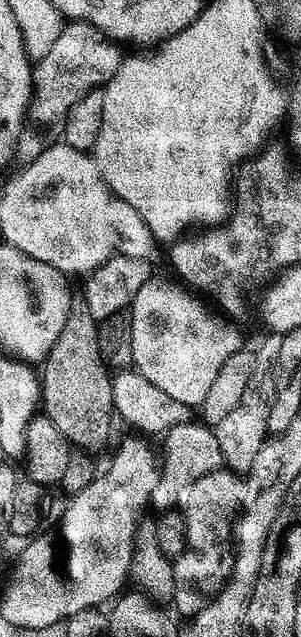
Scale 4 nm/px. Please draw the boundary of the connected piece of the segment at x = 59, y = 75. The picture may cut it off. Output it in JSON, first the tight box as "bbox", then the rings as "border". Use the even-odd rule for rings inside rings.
{"bbox":[29,23,124,137],"border":[[[67,23],[52,50],[33,65],[34,93],[30,96],[29,119],[35,120],[48,135],[57,137],[72,106],[76,106],[84,94],[101,89],[110,81],[112,74],[116,74],[124,59],[118,48],[117,43],[111,42],[89,24]]]}

